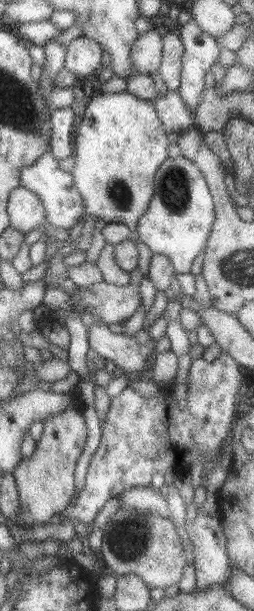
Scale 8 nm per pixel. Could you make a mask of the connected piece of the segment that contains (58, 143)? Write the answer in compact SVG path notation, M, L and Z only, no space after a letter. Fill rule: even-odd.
M71 108L55 109L52 114L52 139L50 152L58 160L73 153L73 123L75 114Z

